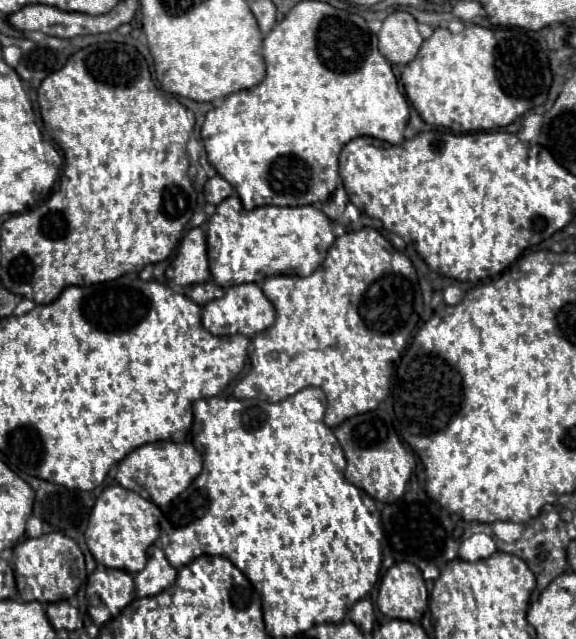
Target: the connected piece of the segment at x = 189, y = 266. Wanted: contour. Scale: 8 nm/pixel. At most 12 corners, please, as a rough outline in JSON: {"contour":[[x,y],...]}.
{"contour":[[192,228],[172,260],[178,286],[210,278],[206,236]]}

